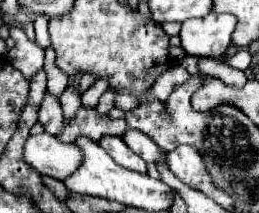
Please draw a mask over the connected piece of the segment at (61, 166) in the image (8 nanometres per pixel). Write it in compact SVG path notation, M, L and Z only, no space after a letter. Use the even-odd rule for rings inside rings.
M42 132L26 140L24 158L38 174L64 180L78 168L82 154L76 144L62 144L56 136Z

